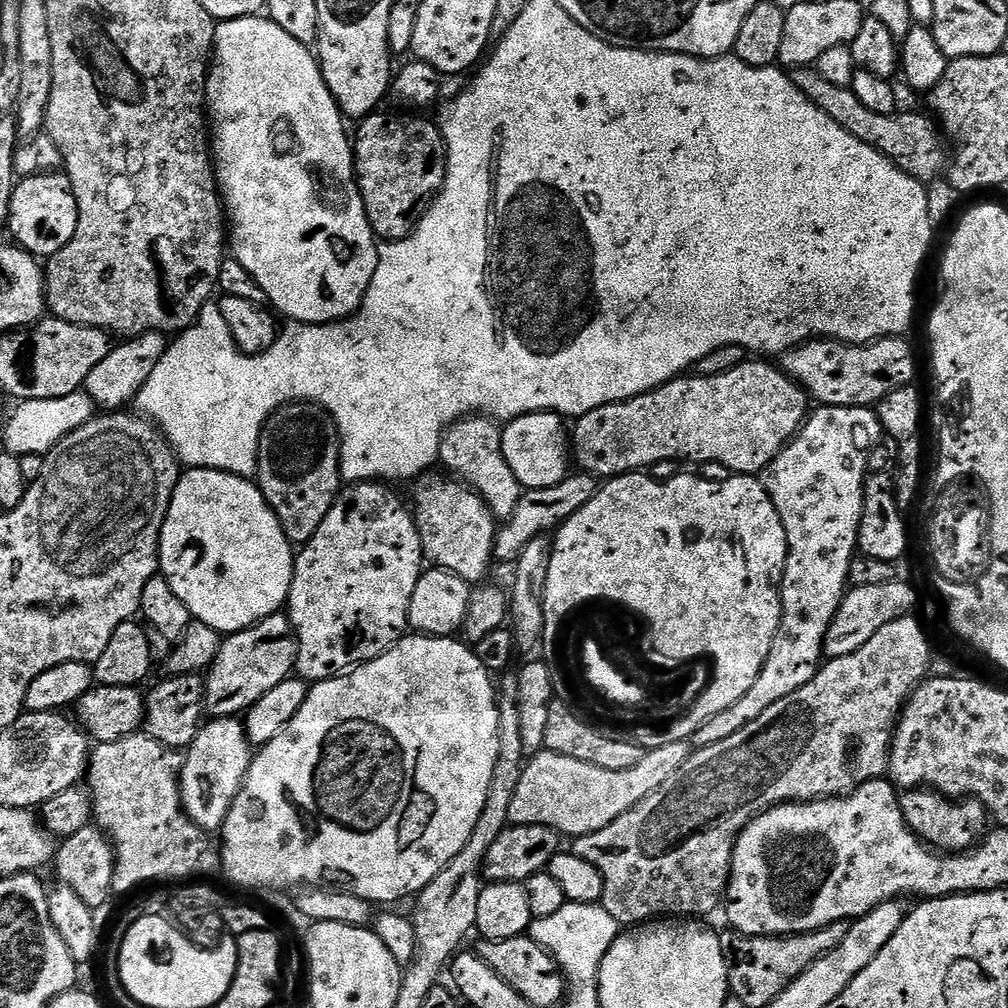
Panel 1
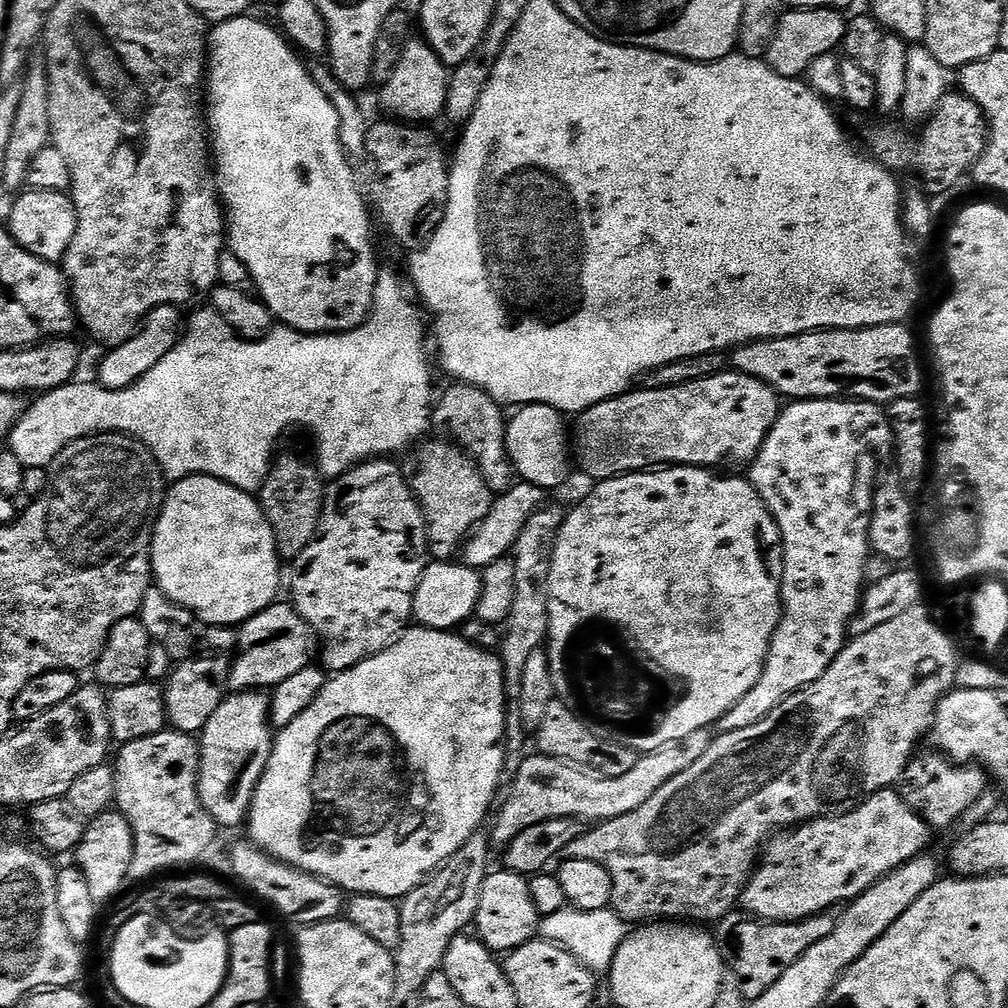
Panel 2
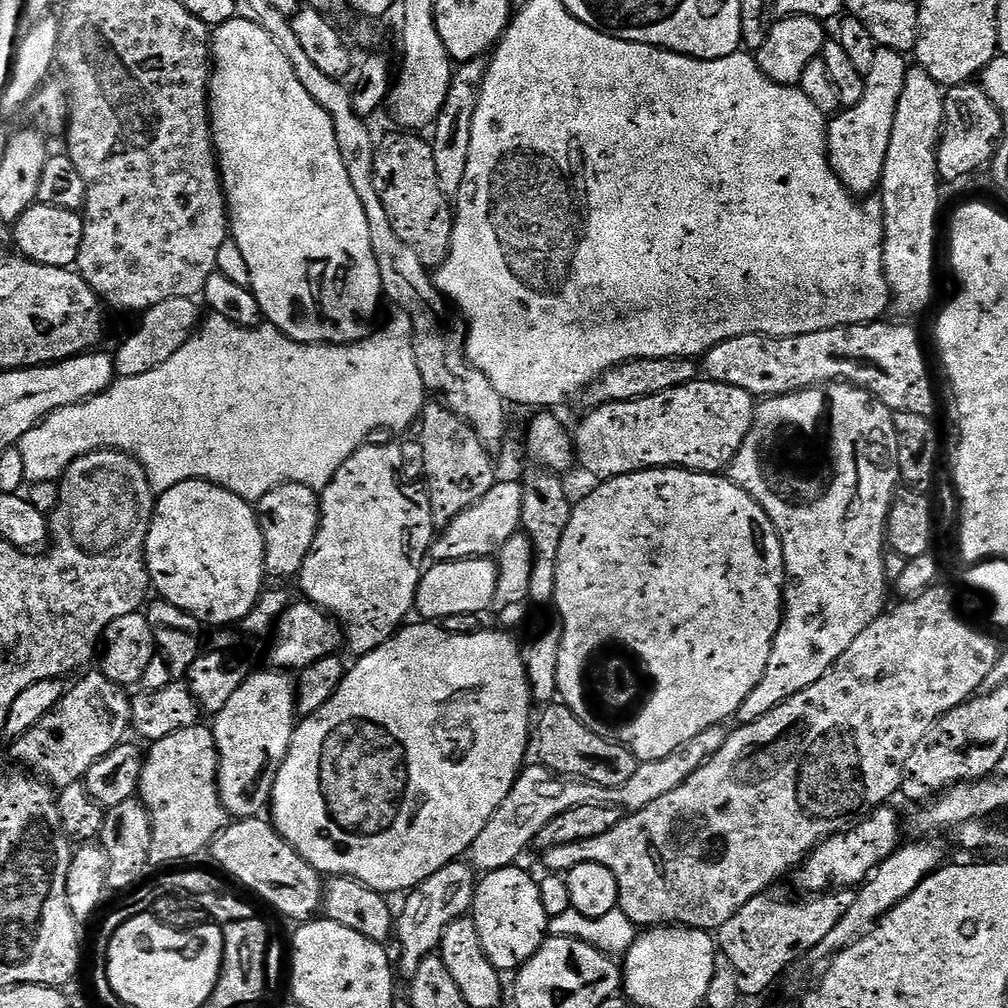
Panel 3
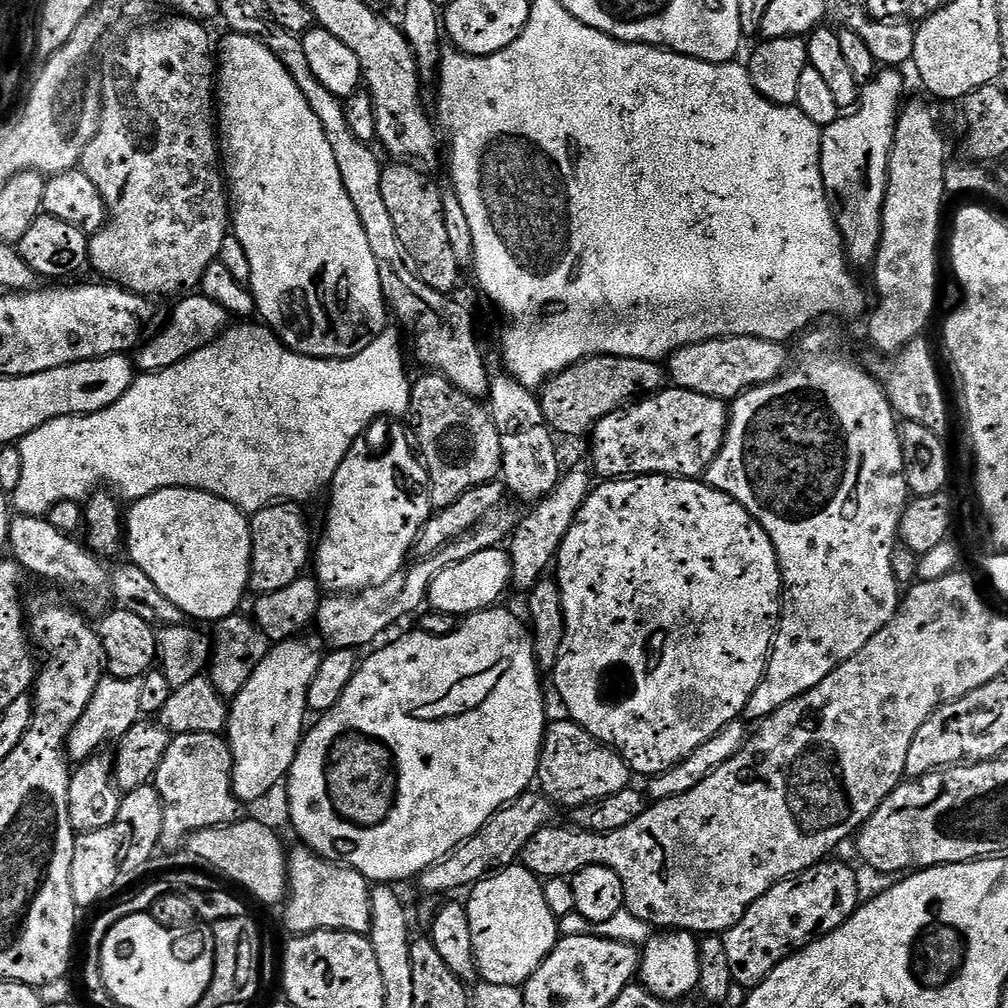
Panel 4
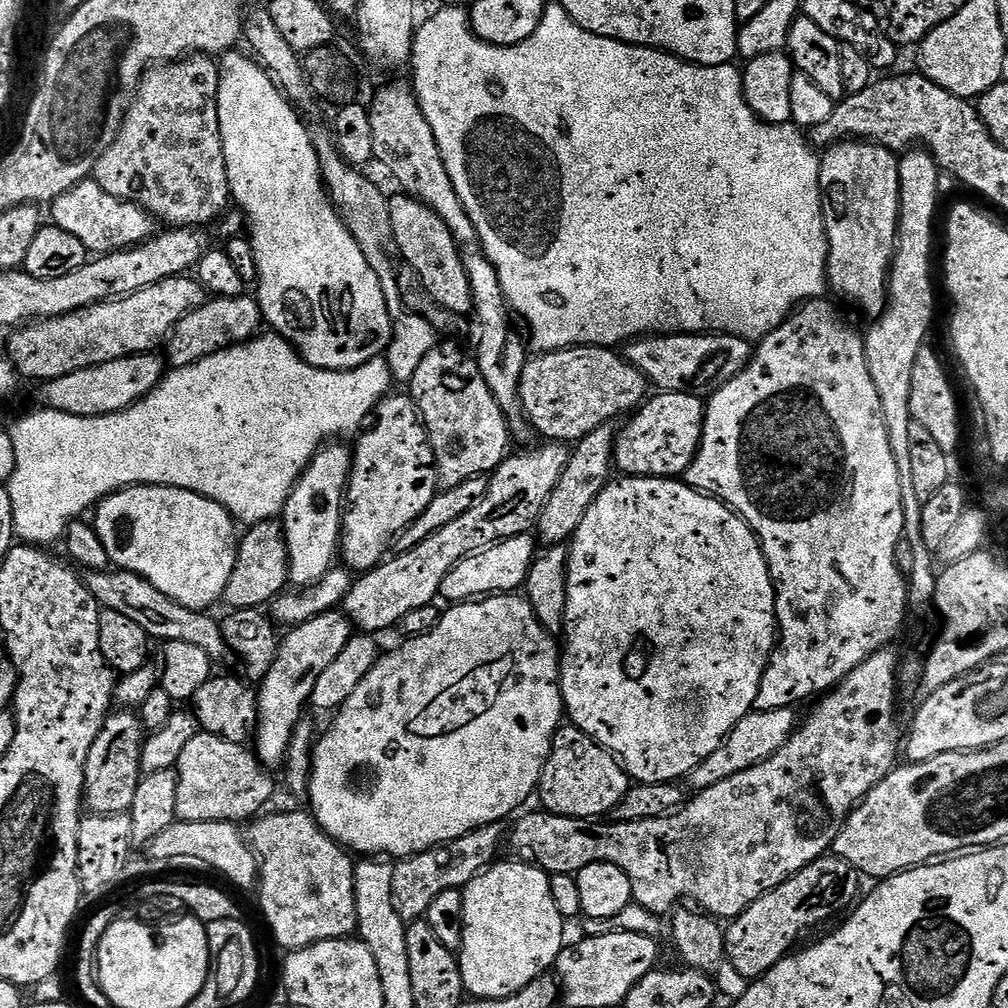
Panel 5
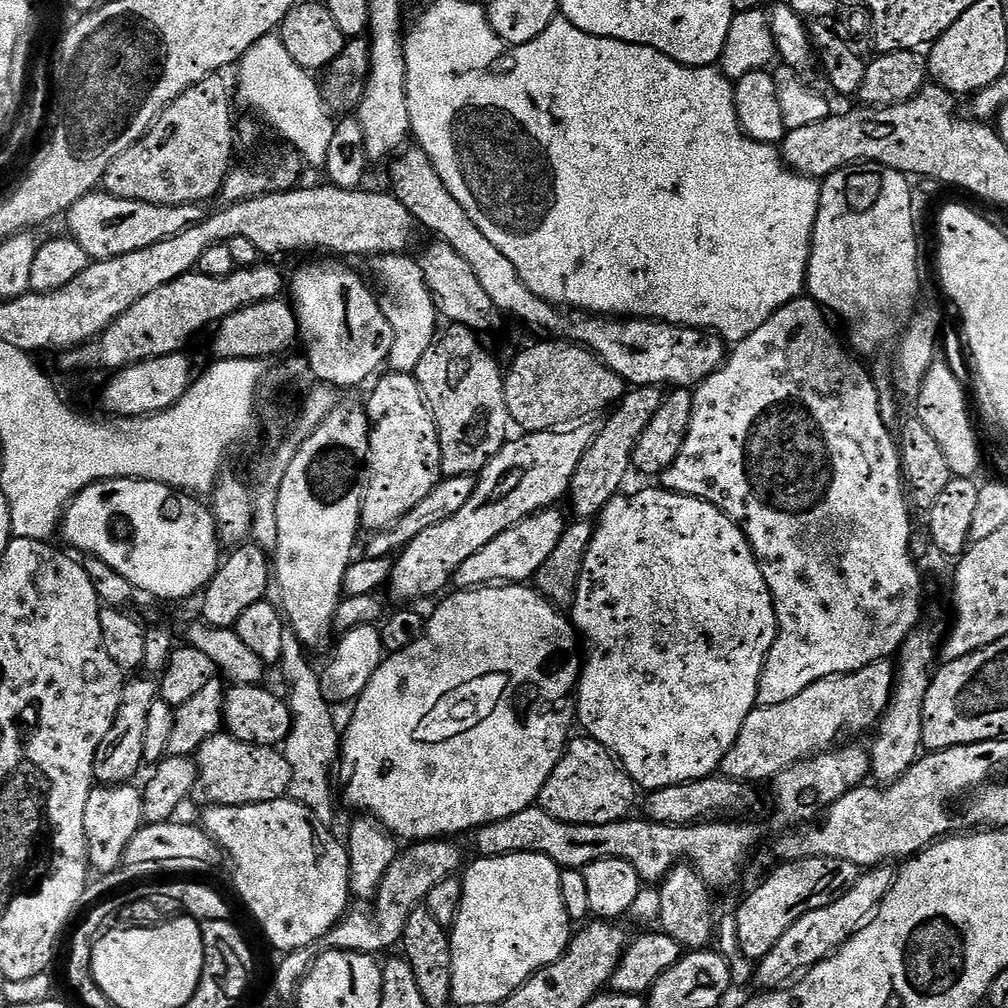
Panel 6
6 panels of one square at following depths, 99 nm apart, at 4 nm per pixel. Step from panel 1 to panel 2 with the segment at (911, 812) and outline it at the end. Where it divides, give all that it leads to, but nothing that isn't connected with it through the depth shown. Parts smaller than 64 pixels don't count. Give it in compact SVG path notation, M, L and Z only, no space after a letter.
M931 754L932 756L913 755L908 761L903 776L900 777L898 791L900 797L914 811L928 823L929 829L951 829L982 798L984 792L989 791L990 777L979 766L965 766L957 764L943 754Z

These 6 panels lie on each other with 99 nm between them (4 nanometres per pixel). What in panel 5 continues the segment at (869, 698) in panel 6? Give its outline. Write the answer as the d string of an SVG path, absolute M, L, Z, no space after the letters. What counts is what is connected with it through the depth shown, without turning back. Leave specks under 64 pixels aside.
M795 707L779 708L773 712L748 713L738 722L738 726L724 739L722 746L710 754L696 767L686 778L686 784L693 793L706 790L710 786L718 786L718 782L726 782L726 778L734 778L734 774L742 774L742 770L750 770L750 766L758 766L764 760L768 760L791 738L798 727Z

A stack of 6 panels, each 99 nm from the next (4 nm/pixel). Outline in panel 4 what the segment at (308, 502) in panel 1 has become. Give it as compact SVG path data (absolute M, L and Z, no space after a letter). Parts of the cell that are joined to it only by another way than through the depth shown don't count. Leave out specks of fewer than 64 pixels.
M273 502L267 508L251 513L252 569L248 587L261 596L286 590L300 576L305 575L314 552L314 536L308 533L308 520L292 502Z

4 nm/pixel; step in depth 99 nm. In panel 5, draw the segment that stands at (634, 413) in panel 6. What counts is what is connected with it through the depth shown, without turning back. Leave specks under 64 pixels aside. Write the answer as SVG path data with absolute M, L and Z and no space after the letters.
M611 423L603 424L598 426L598 430L590 430L590 434L575 441L574 447L568 453L566 466L558 478L558 486L554 486L534 525L535 535L541 545L551 546L571 541L582 518L586 518L586 510L590 510L594 498L598 498L598 494L602 494L604 487L613 479L618 432L612 427Z

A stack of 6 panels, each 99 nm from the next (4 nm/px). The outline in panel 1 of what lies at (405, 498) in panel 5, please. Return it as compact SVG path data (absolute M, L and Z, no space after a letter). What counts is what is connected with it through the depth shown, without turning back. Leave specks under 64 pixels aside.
M384 482L348 484L312 541L299 549L286 615L296 631L294 672L305 682L332 680L361 664L369 664L409 631L410 598L414 598L414 586L418 586L420 573L426 568L424 547L409 505L407 508L388 488L391 487Z

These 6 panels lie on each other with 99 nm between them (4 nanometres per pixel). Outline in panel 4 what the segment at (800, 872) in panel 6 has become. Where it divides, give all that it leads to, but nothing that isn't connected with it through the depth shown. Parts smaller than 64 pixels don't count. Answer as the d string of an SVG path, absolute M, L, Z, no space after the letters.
M832 862L815 864L800 875L778 882L770 890L766 890L766 894L762 894L762 898L758 898L758 902L754 902L750 910L746 910L746 914L742 914L737 924L723 933L722 939L726 946L726 958L730 961L733 984L740 984L747 990L758 987L786 958L811 944L817 937L838 930L838 926L845 924L855 914L862 903L855 870L848 864L828 863Z

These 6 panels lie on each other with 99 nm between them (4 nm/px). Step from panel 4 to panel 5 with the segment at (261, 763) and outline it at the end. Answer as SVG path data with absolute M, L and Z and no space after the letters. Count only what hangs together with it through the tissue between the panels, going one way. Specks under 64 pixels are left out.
M333 610L318 614L318 618L310 618L310 622L302 622L299 628L293 628L287 633L288 637L280 640L280 649L276 651L274 666L258 684L258 703L260 718L256 722L256 735L254 737L254 751L265 766L285 763L288 748L293 736L298 731L300 715L312 699L314 682L342 654L346 642L354 634L351 620L343 611Z

